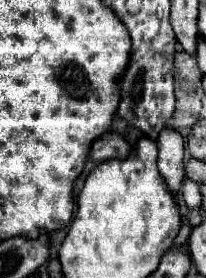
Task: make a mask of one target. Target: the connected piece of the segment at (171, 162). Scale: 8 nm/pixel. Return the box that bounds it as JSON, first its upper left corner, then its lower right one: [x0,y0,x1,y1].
[158,129,184,195]

